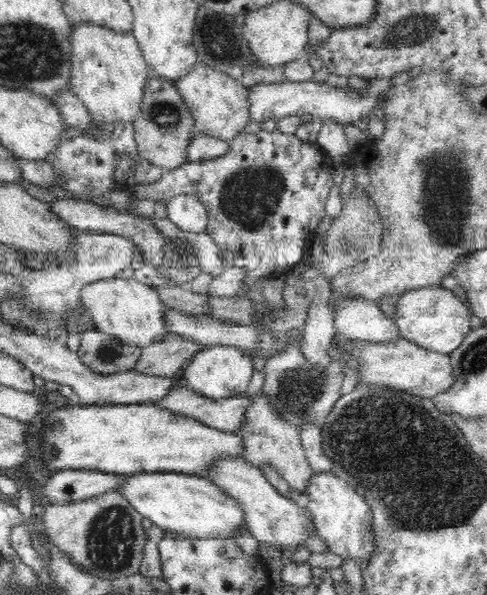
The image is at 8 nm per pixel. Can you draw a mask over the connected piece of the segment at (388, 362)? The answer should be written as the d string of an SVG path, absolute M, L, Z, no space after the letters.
M337 334L332 342L354 350L356 358L364 364L359 374L352 374L348 366L338 367L343 373L353 376L358 384L388 386L433 399L439 393L449 392L457 382L450 354L427 350L407 339L399 338L397 342L389 342L390 344L375 344L351 341Z

